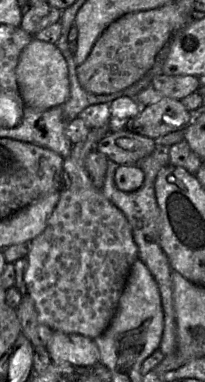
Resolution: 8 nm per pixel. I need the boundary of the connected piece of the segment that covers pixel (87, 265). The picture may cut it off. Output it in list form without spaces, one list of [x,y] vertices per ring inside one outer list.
[[[110,126],[91,129],[87,138],[72,147],[71,154],[64,160],[65,187],[60,191],[60,199],[53,213],[47,221],[44,231],[32,240],[31,249],[27,255],[28,263],[24,274],[27,294],[33,299],[39,320],[48,326],[53,332],[66,334],[79,334],[92,340],[103,334],[109,327],[118,307],[119,299],[124,290],[127,277],[132,264],[138,259],[138,248],[132,236],[132,229],[125,215],[103,194],[102,189],[97,188],[91,180],[86,167],[85,160],[88,154],[96,149],[98,142],[110,132]]]

